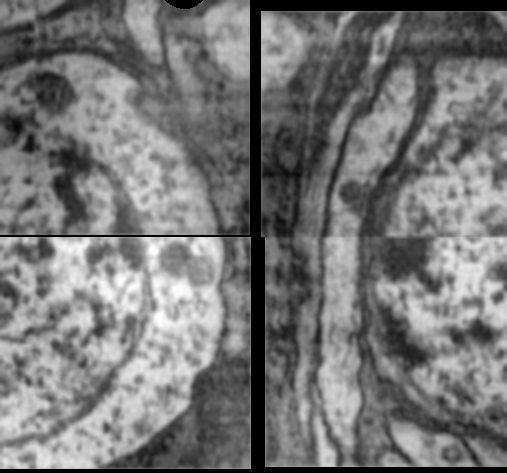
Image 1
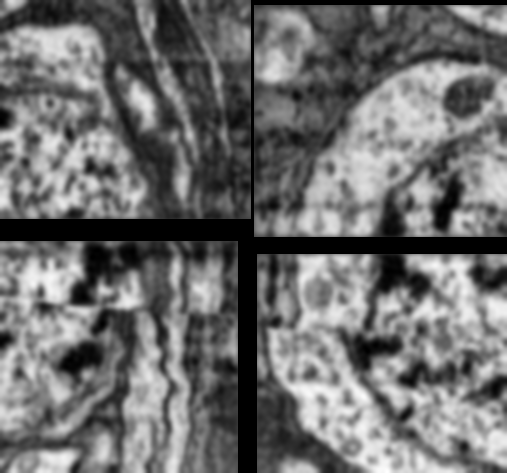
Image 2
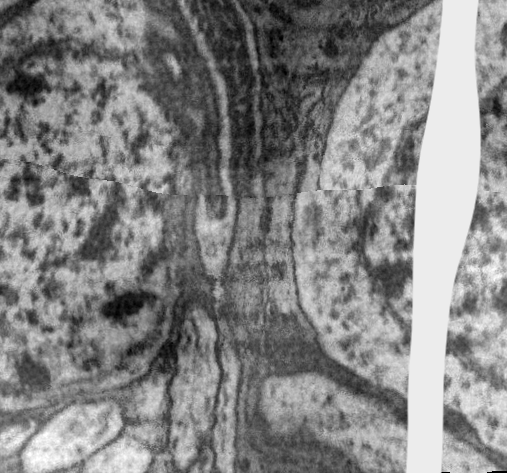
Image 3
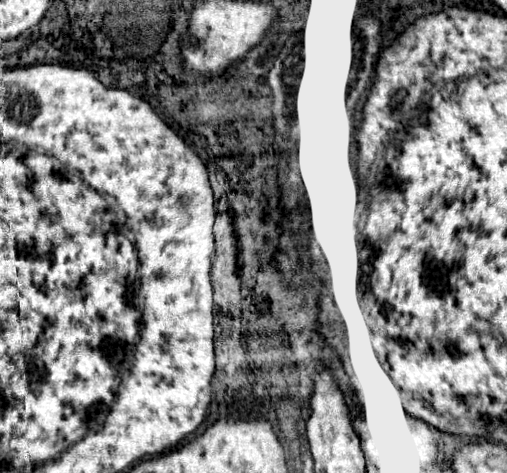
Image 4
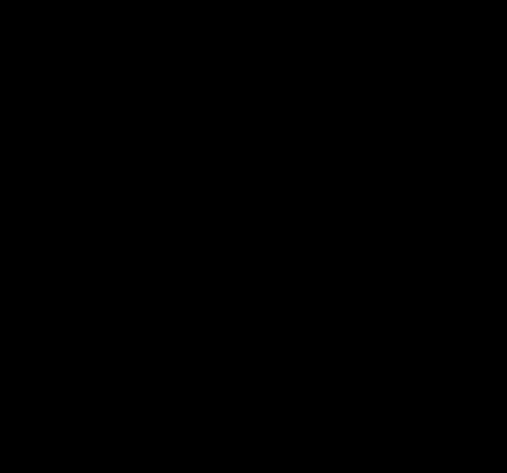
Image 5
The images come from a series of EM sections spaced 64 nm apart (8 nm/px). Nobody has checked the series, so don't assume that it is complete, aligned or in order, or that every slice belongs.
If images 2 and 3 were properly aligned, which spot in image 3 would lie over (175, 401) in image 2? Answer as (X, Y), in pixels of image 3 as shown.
(226, 344)

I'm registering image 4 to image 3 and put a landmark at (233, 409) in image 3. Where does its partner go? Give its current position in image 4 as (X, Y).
(298, 462)

